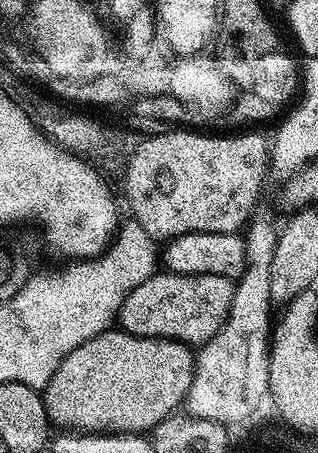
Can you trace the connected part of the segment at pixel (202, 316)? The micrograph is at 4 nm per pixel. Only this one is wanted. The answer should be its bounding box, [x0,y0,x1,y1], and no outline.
[121,272,235,344]

